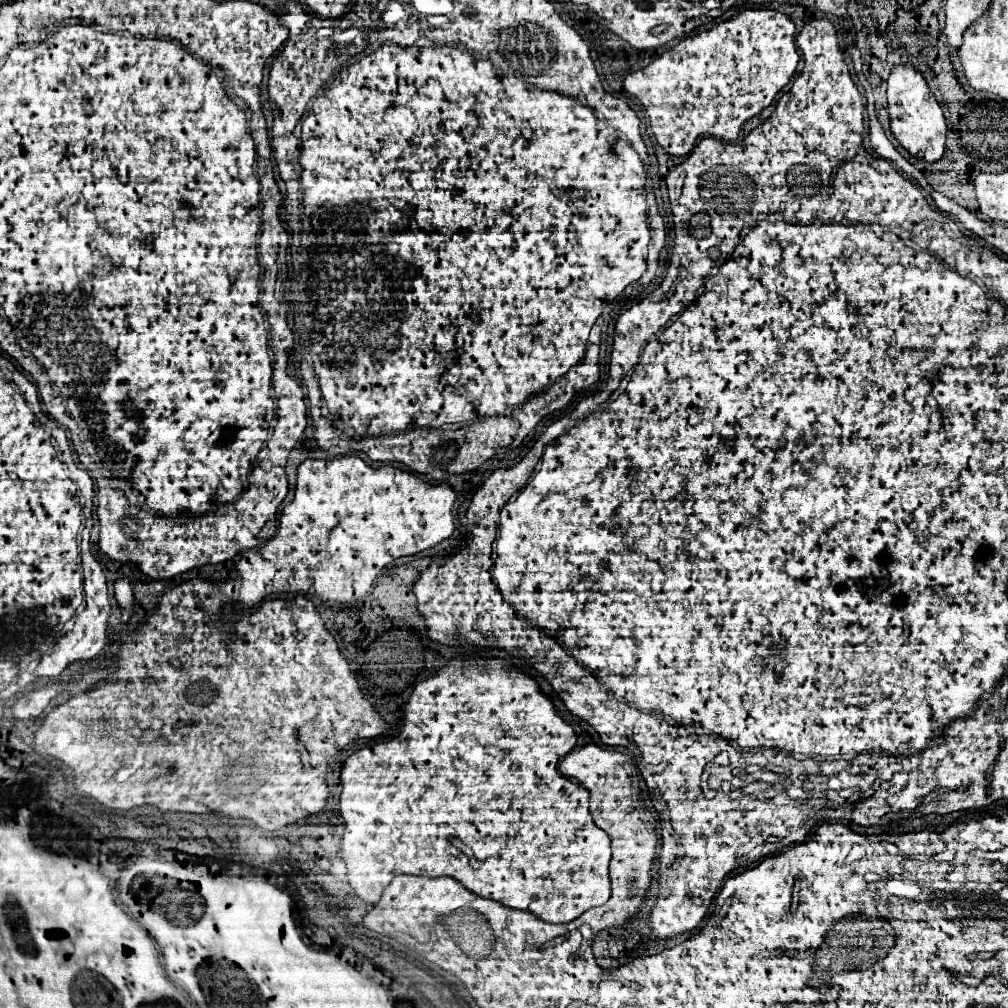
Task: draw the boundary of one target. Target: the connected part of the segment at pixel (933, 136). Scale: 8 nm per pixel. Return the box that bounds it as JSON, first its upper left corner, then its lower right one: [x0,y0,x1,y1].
[887,65,947,163]

